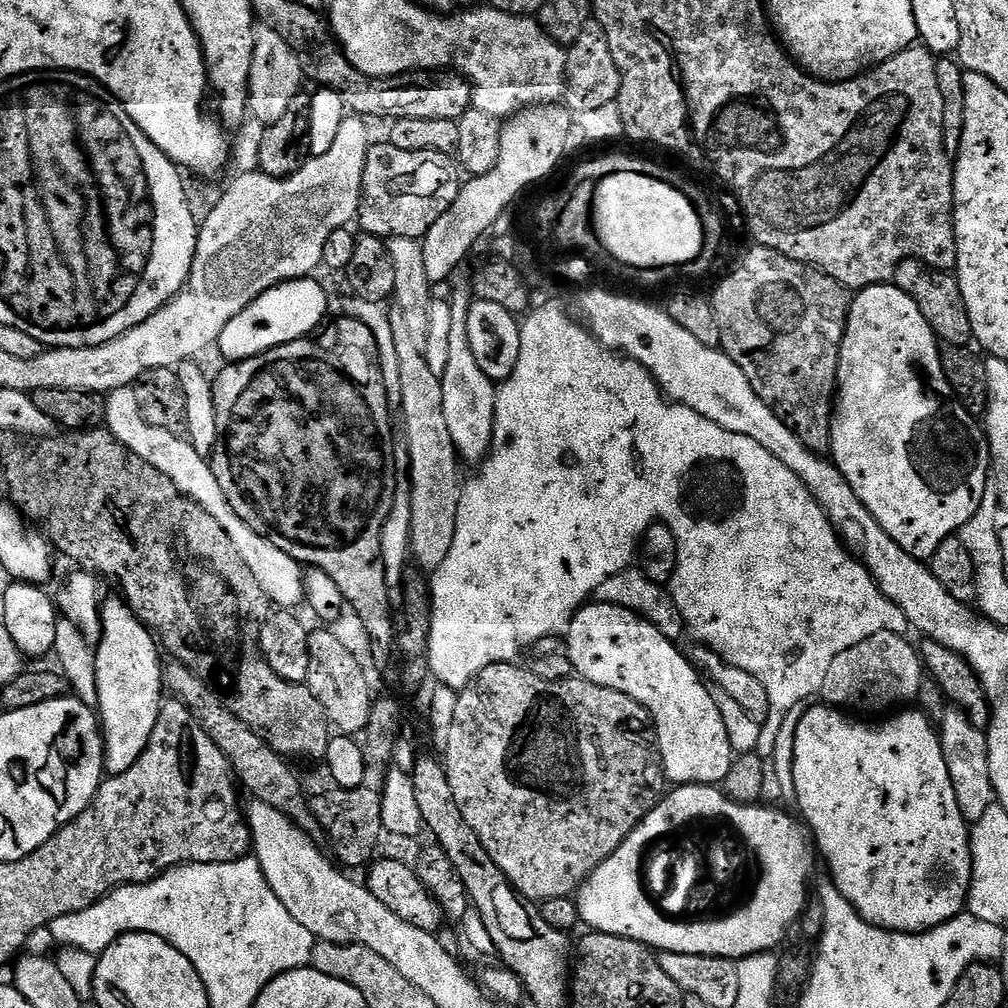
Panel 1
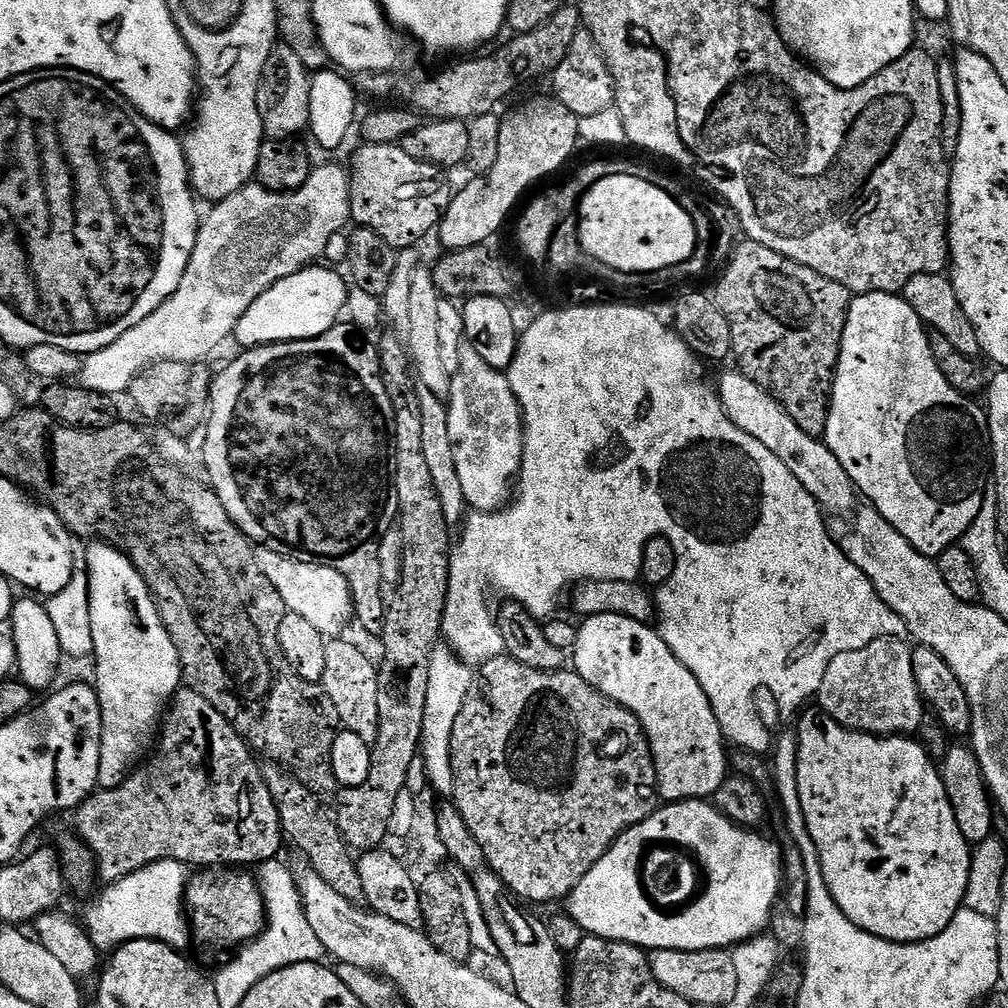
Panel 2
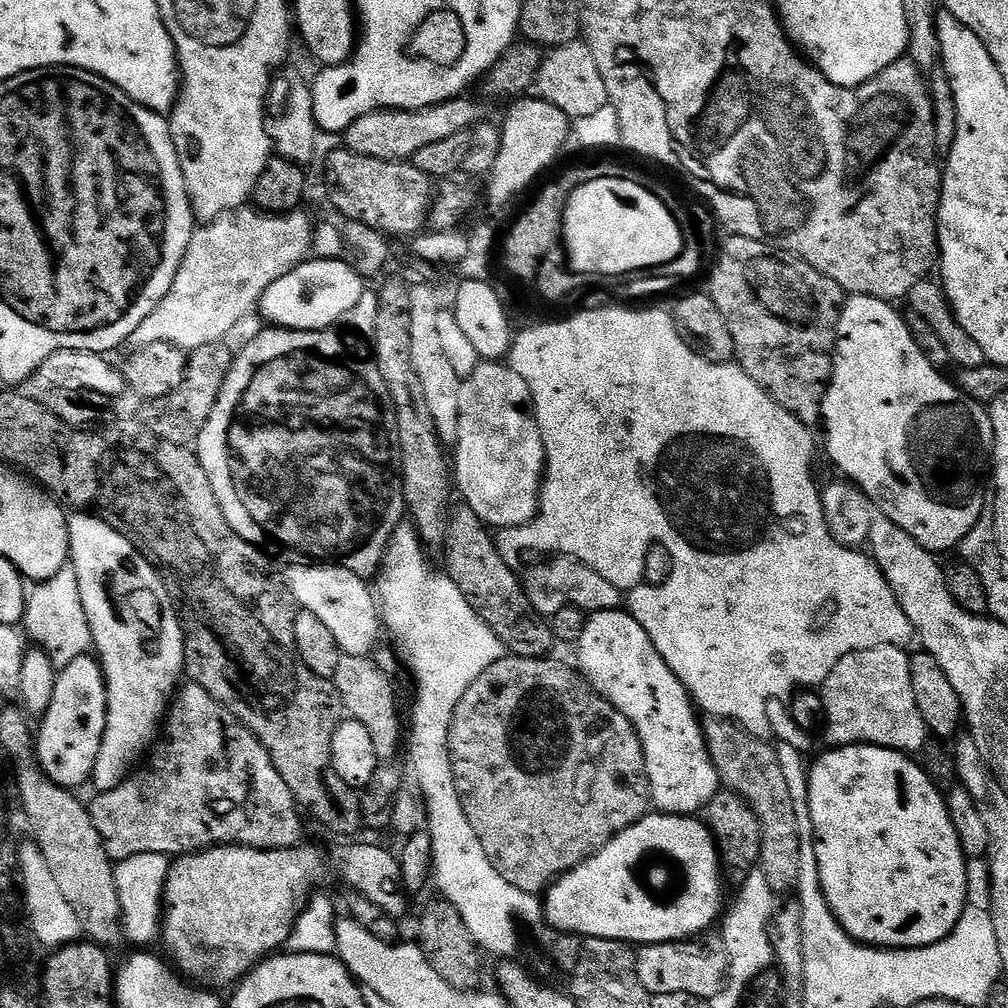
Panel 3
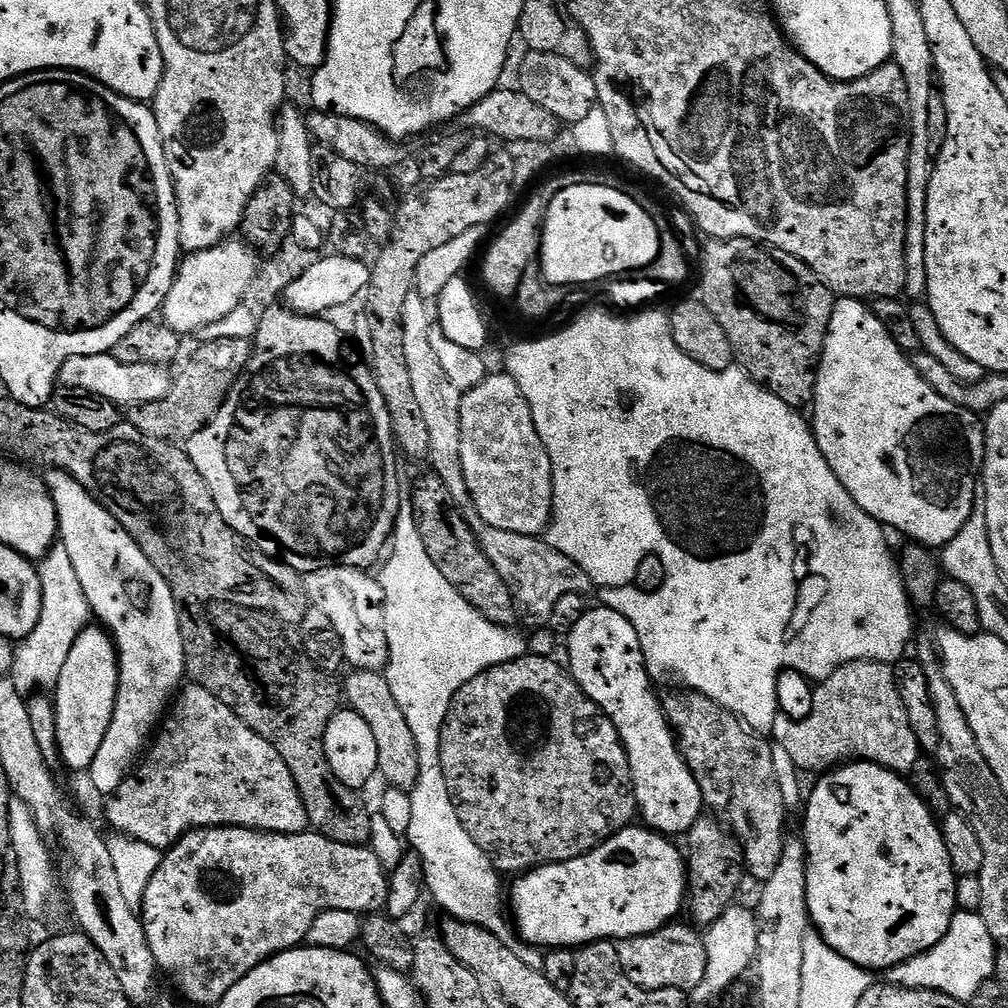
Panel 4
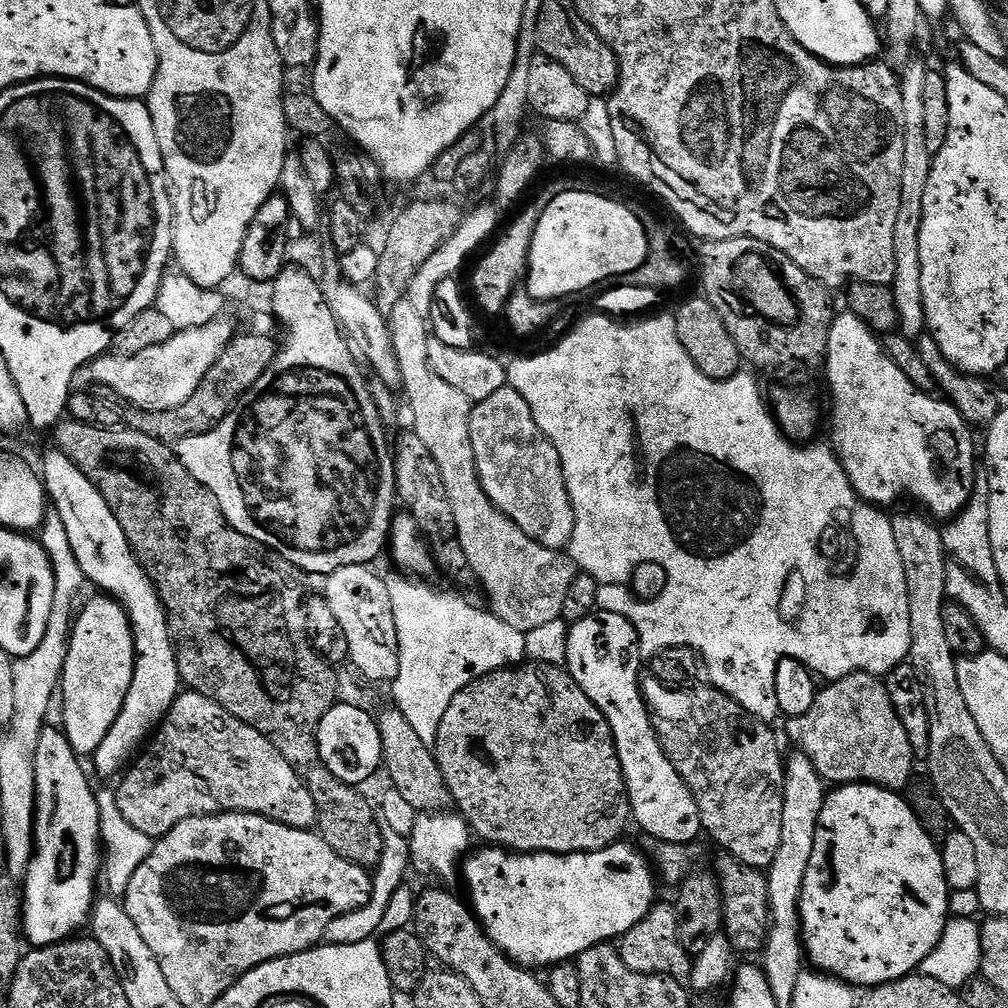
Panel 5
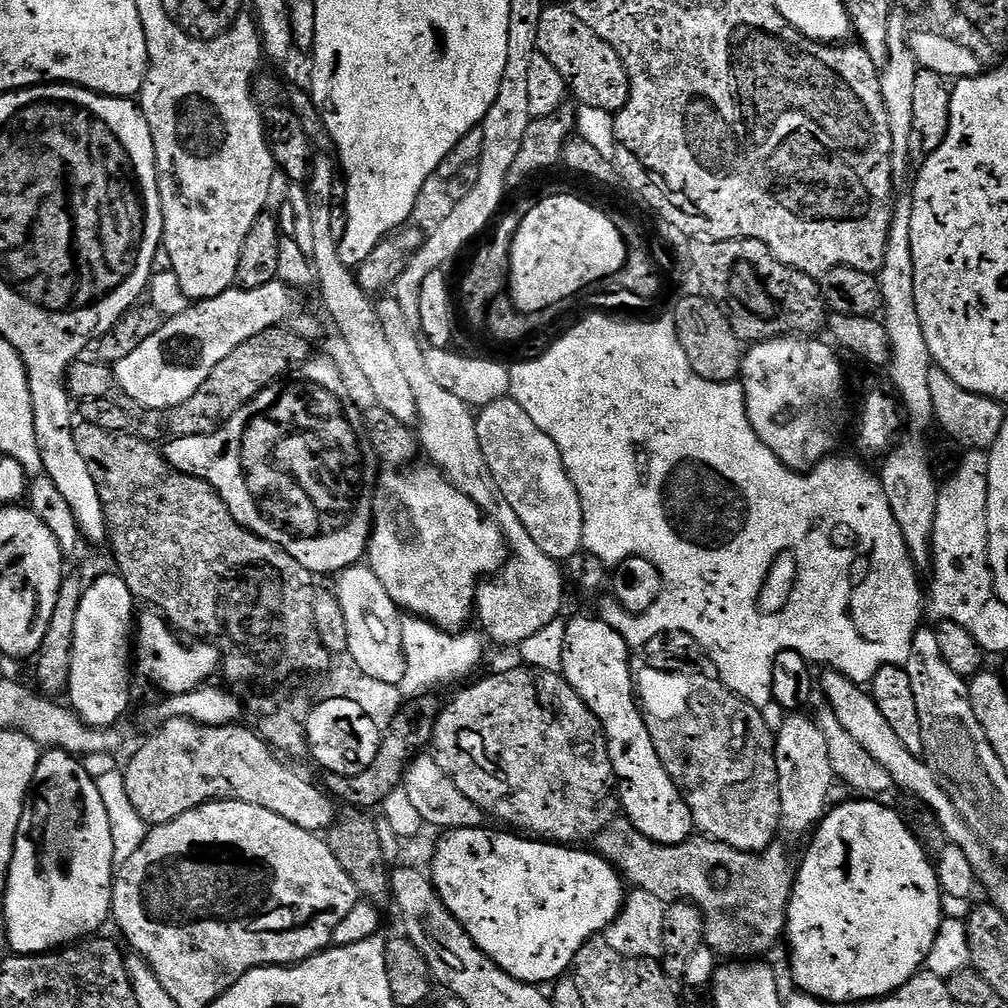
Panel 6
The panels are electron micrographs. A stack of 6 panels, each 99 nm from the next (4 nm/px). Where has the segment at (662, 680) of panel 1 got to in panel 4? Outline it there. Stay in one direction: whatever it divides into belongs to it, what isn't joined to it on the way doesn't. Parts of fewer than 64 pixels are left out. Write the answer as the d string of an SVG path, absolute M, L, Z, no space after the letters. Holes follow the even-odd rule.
M592 606L567 634L566 641L569 664L567 667L570 669L572 679L596 703L601 712L610 718L610 722L614 722L620 741L624 743L632 771L632 790L636 793L639 819L661 836L683 837L705 811L704 795L694 774L680 756L680 746L676 743L676 737L664 716L661 697L659 695L656 697L656 692L652 689L653 677L644 665L642 646L638 642L638 630L634 630L634 626L630 626L630 622L622 618L622 614L603 606L597 608Z

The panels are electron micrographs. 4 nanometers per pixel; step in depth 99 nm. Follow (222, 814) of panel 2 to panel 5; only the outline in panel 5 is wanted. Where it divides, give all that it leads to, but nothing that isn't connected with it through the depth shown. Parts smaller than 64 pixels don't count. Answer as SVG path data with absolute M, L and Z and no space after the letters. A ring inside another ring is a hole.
M191 690L181 691L177 696L150 743L135 757L120 782L115 793L122 818L126 818L134 830L142 830L142 834L153 838L165 836L186 818L217 816L219 812L249 812L291 828L312 830L318 824L314 798L310 798L310 790L306 790L304 780L298 778L294 766L290 766L290 762L286 762L286 758L282 758L282 754L278 754L275 746L258 734L258 730L234 718L225 708L218 706L216 700Z

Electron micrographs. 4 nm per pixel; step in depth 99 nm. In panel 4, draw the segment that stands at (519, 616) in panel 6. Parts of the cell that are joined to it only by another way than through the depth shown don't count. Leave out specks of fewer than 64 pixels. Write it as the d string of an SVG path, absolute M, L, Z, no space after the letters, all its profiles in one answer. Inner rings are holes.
M419 298L409 299L406 310L402 314L404 323L404 341L406 342L406 366L410 366L410 383L414 386L414 398L418 398L418 406L422 406L422 415L430 433L430 465L431 471L442 482L446 482L446 490L454 498L457 508L464 515L464 521L472 527L476 541L482 546L486 558L498 570L502 582L510 590L512 600L521 613L533 616L536 620L547 621L560 599L568 594L583 597L593 591L592 579L570 559L567 551L551 548L543 544L543 539L535 536L523 536L506 530L498 530L486 522L476 512L468 493L466 480L462 474L462 434L460 433L460 398L461 393L450 378L446 378L446 370L442 370L442 362L434 354L434 346L430 346L430 329L434 320L428 317L429 305Z

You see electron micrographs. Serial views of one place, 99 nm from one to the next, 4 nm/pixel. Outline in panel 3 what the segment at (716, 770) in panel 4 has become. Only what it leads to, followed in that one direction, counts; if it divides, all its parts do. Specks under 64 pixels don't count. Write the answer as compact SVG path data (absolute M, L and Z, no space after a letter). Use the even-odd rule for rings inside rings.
M708 718L703 721L702 727L712 765L720 774L721 785L729 792L737 792L760 819L762 846L759 868L765 871L770 886L775 890L795 889L801 883L800 820L796 817L792 788L788 785L788 776L784 773L783 766L780 765L779 754L771 748L771 743L754 738L731 720Z

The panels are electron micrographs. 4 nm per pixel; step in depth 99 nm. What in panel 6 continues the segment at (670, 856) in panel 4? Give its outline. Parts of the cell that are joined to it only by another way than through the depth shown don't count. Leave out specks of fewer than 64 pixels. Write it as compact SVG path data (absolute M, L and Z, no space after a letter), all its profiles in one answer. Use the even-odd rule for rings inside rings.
M490 828L445 831L433 858L432 885L466 934L506 974L537 986L544 986L547 980L555 982L567 973L564 972L567 968L569 971L573 967L578 950L614 923L624 906L625 881L612 863L597 856L595 851L580 852L584 850L576 846L525 838L508 830L491 832Z

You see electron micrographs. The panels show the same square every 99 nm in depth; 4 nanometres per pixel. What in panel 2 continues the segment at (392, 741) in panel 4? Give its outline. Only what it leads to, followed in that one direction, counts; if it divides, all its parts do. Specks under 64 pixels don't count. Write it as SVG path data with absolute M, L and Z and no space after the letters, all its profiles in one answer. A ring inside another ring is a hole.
M332 638L326 646L326 672L323 686L330 694L330 702L338 710L341 725L358 734L362 742L371 744L378 738L378 668L356 644L345 638Z

